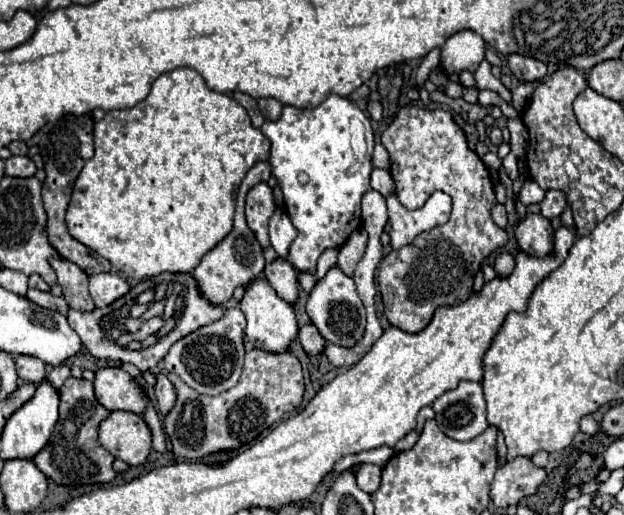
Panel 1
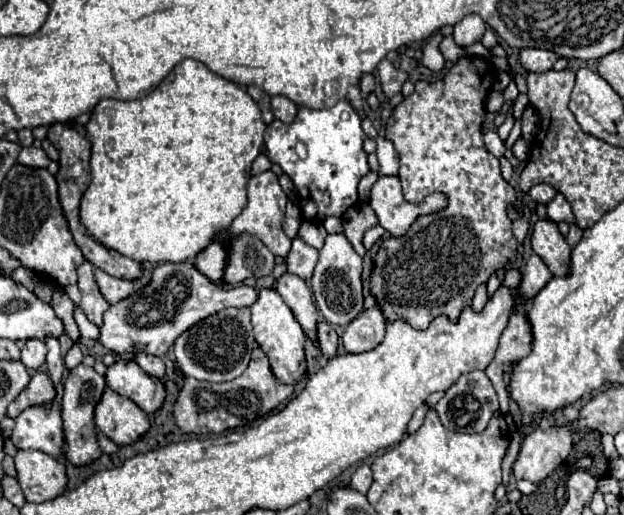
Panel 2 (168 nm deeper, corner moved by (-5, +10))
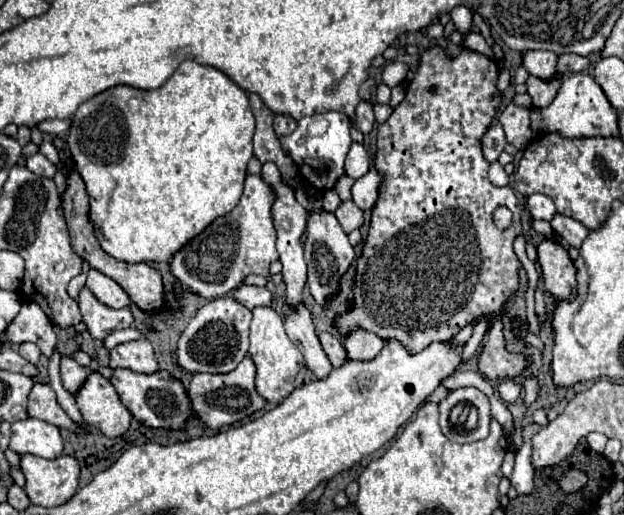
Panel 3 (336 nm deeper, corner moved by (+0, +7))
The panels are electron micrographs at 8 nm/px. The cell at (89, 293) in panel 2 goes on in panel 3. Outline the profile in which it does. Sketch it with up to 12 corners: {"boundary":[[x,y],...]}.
{"boundary":[[89,289],[79,293],[93,339],[133,325],[129,309],[109,309]]}

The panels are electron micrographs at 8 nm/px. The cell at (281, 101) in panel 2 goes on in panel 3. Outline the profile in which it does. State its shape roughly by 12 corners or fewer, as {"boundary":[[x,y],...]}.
{"boundary":[[275,115],[277,135],[289,135],[297,129],[291,117]]}

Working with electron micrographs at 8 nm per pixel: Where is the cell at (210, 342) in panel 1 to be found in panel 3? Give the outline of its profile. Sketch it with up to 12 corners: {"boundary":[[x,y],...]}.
{"boundary":[[205,303],[177,347],[189,373],[229,373],[249,349],[253,313]]}

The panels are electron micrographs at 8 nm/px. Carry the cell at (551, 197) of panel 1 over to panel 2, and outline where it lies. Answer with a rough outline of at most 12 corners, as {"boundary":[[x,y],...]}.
{"boundary":[[558,192],[546,214],[554,222],[574,222],[568,200]]}

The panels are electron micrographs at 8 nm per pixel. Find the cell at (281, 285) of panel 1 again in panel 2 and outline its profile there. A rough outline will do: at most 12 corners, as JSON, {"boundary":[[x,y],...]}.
{"boundary":[[284,272],[276,290],[316,342],[318,312],[308,284]]}

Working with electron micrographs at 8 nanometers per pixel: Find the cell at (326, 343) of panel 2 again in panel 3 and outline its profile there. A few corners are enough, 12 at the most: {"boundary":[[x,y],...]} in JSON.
{"boundary":[[321,333],[323,351],[333,367],[349,361],[345,347],[335,335]]}

